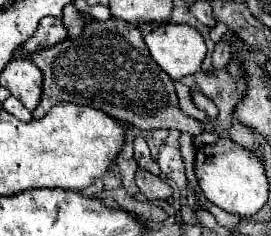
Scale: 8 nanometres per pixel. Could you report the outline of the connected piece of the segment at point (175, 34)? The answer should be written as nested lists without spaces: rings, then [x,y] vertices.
[[[168,23],[168,25],[154,27],[152,31],[144,33],[144,43],[148,45],[148,51],[150,51],[152,59],[158,63],[158,67],[164,73],[170,75],[172,81],[196,73],[200,69],[204,57],[206,57],[206,45],[204,45],[202,35],[198,31],[194,31],[192,27],[188,27],[188,25]]]

